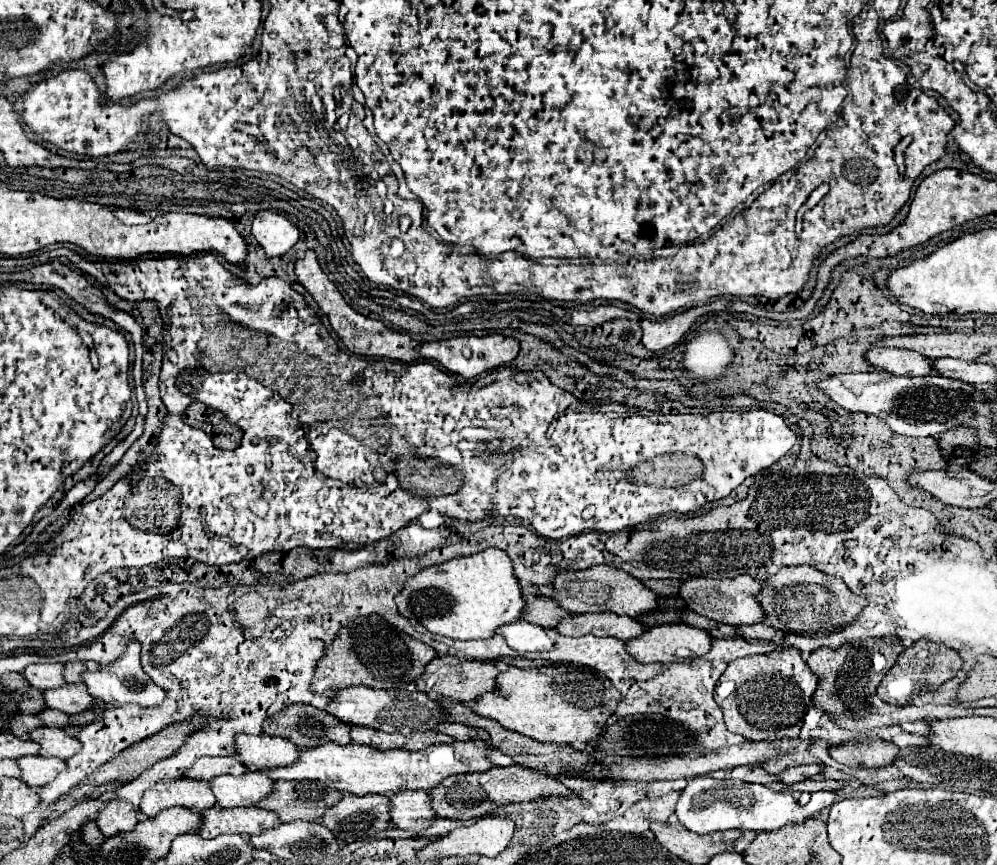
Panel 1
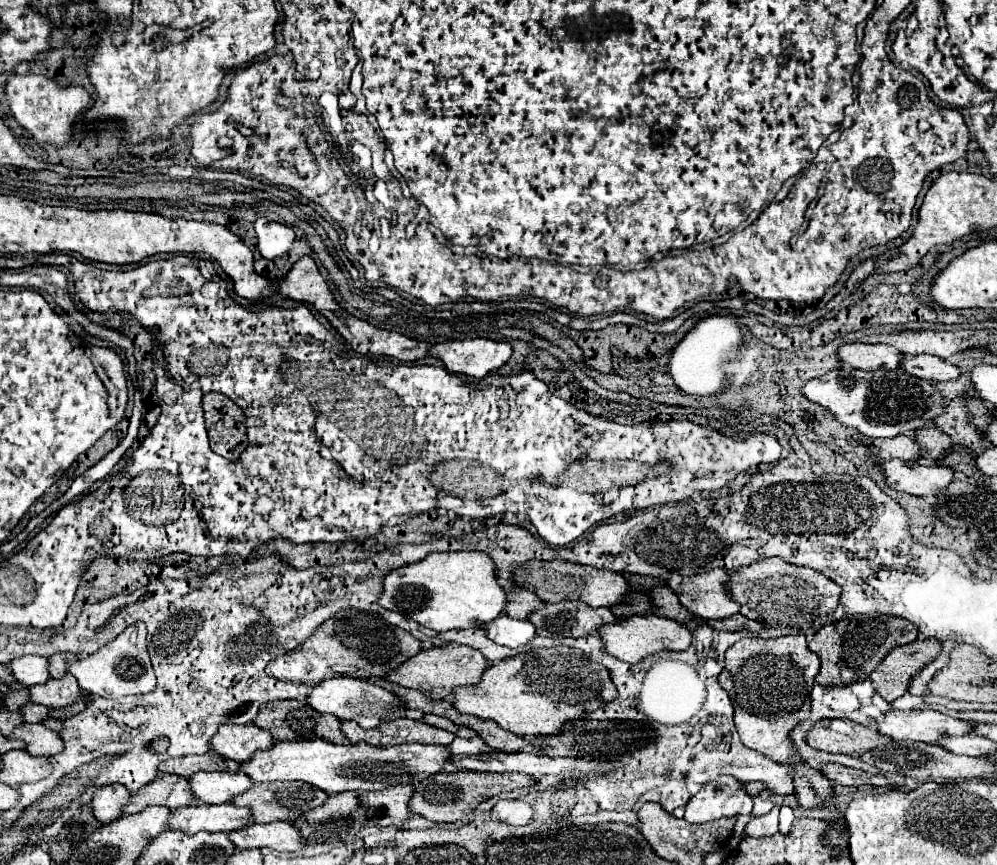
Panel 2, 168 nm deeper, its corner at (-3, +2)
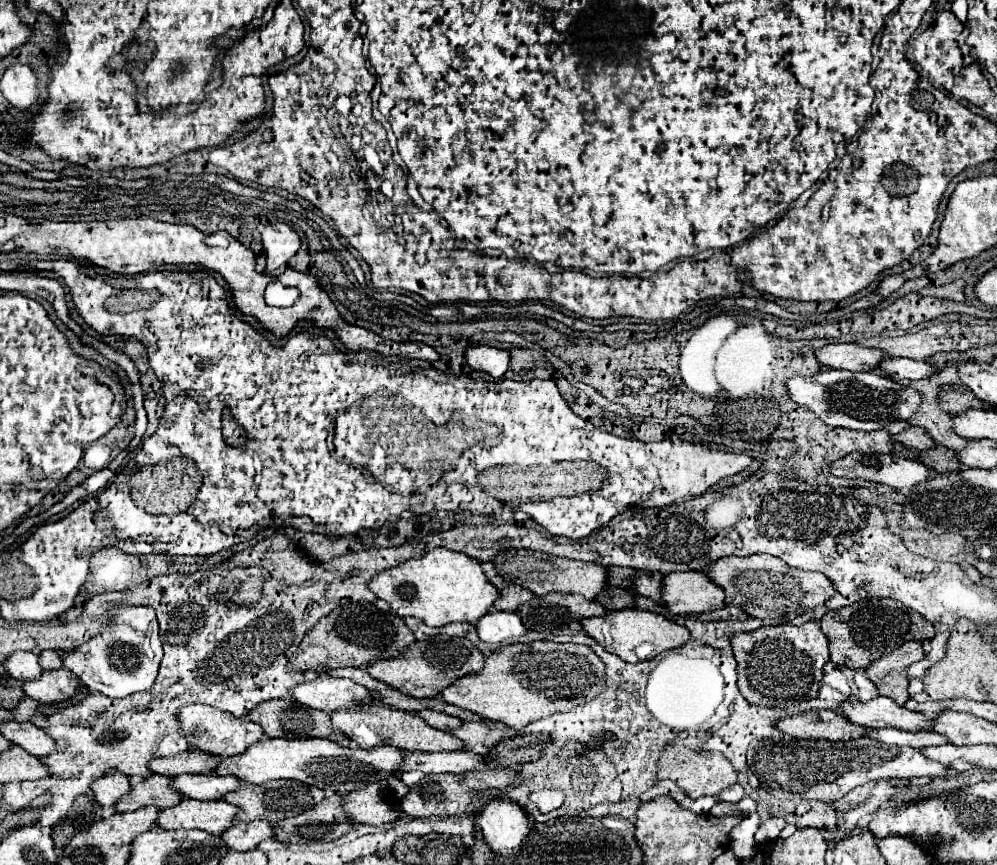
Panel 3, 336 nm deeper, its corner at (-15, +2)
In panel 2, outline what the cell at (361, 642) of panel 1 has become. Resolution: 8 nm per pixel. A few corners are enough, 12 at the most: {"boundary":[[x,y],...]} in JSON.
{"boundary":[[350,608],[266,674],[316,686],[376,680],[420,652],[410,632]]}

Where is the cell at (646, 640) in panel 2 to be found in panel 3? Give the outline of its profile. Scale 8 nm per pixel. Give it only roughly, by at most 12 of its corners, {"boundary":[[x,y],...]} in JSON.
{"boundary":[[618,610],[584,630],[626,662],[652,660],[690,640],[656,612]]}

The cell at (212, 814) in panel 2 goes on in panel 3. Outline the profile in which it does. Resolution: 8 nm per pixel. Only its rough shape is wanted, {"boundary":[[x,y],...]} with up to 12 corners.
{"boundary":[[182,798],[160,810],[166,830],[222,834],[240,810],[224,800]]}

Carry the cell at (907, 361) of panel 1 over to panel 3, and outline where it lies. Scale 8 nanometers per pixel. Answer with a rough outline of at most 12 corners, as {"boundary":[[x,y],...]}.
{"boundary":[[828,344],[816,352],[824,366],[876,370],[884,350]]}

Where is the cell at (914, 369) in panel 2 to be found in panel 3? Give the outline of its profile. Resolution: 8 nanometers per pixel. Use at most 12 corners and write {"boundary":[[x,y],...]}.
{"boundary":[[886,358],[880,368],[894,380],[930,378],[938,368],[926,360]]}

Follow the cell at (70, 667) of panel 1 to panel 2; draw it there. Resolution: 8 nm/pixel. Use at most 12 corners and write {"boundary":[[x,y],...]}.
{"boundary":[[68,654],[48,658],[48,672],[54,678],[68,672]]}

